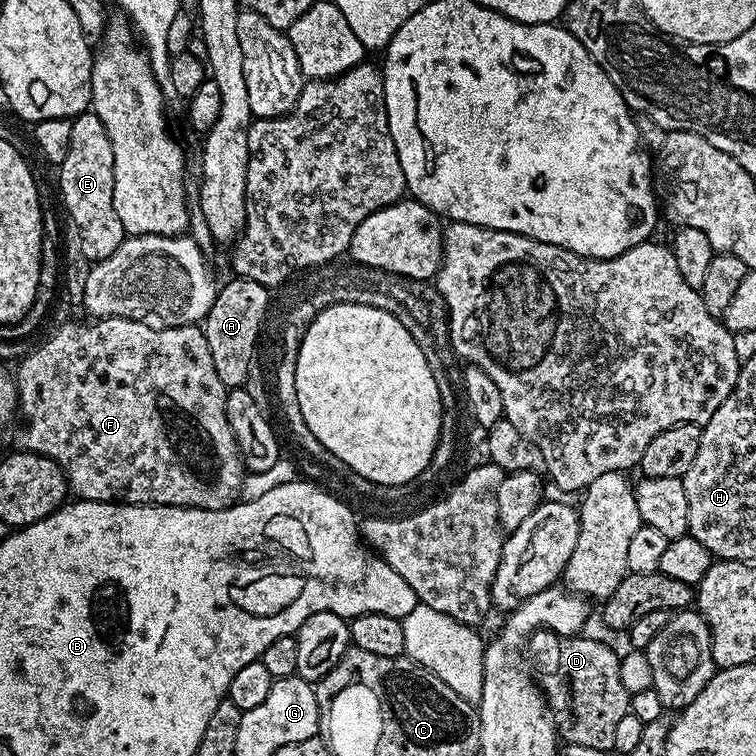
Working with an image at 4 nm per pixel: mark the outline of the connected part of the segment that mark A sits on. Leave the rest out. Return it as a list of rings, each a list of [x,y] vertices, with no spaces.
[[[232,278],[229,284],[221,283],[219,285],[214,302],[203,318],[204,337],[206,338],[206,346],[210,346],[210,359],[214,361],[214,371],[218,373],[218,378],[222,378],[222,382],[227,389],[244,387],[252,342],[255,339],[261,313],[264,312],[265,295],[268,291],[269,289],[265,288],[264,285],[253,280]]]

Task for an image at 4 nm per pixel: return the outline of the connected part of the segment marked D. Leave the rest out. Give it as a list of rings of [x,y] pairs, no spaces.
[[[547,630],[534,632],[526,641],[526,660],[548,701],[557,737],[564,744],[591,746],[594,750],[611,753],[618,721],[629,712],[630,693],[622,686],[618,652],[584,635],[561,636]]]

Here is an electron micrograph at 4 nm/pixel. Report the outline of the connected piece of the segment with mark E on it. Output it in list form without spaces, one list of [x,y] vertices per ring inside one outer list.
[[[83,112],[72,120],[70,151],[58,165],[58,172],[60,196],[76,227],[81,254],[88,262],[110,258],[126,239],[126,233],[122,222],[118,222],[118,214],[114,214],[114,150],[110,146],[110,134],[106,134],[106,126],[102,126],[102,118],[96,112]]]

